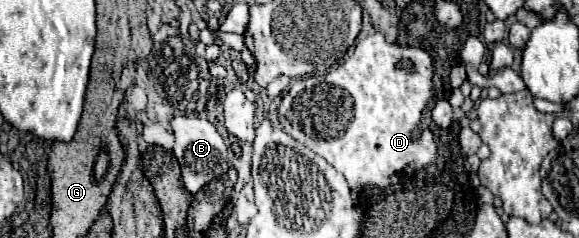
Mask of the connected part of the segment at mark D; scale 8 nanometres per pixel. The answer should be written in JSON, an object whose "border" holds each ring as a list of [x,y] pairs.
{"border":[[[374,32],[354,46],[354,52],[336,68],[322,76],[296,80],[278,108],[278,120],[286,134],[326,158],[338,172],[344,174],[352,190],[376,186],[378,190],[398,184],[404,176],[420,170],[436,160],[434,134],[420,130],[422,110],[432,98],[432,60],[422,48],[388,44],[382,34]]]}

